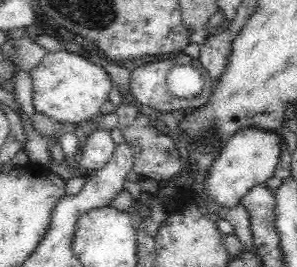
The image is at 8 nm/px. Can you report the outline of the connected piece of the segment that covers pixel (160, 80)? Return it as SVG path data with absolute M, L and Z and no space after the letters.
M163 60L138 67L132 72L129 81L133 97L142 105L148 105L158 111L168 113L190 107L190 100L176 99L168 93L168 71L176 65L176 61Z

